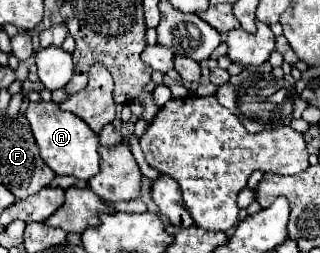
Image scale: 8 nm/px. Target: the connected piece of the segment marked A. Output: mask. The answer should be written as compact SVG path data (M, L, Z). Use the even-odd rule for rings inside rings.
M54 101L28 103L26 119L40 147L40 157L50 169L54 169L56 175L72 175L76 179L88 181L90 177L98 173L98 163L100 163L98 145L100 143L98 143L98 135L86 125L86 121L82 121L78 115L70 111L60 109L60 105Z

